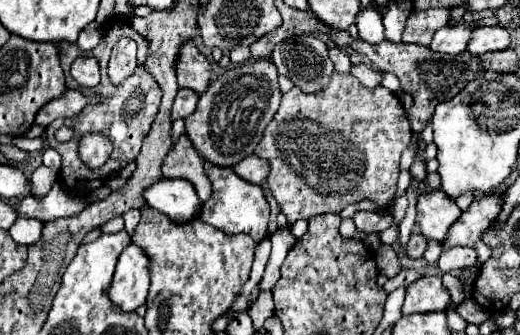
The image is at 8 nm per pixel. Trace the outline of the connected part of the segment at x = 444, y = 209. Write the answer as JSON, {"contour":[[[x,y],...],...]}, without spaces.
{"contour":[[[441,189],[421,195],[417,201],[417,223],[425,237],[431,237],[439,243],[447,239],[449,227],[461,217],[461,209],[455,207],[455,201],[451,201]]]}

